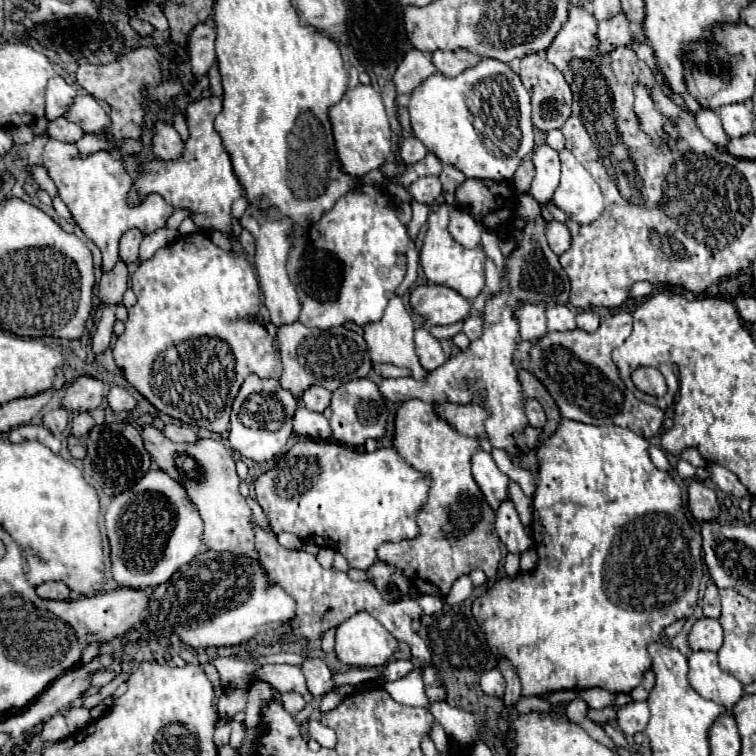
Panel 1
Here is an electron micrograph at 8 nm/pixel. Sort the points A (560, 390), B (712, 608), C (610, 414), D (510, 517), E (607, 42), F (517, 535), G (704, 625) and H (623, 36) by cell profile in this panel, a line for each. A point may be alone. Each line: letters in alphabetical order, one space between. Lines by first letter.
A C
B
D F
E H
G

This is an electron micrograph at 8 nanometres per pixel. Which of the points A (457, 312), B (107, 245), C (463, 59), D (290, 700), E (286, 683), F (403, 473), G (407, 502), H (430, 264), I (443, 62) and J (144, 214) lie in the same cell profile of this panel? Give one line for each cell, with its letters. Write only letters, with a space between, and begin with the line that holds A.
A
B J
C I
D
E
F G
H

